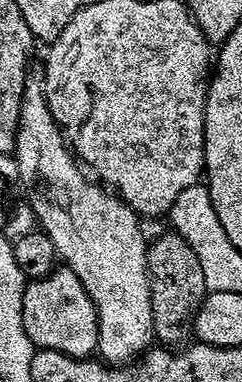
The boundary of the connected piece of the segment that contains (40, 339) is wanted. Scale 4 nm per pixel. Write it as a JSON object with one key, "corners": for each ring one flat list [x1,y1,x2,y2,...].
{"corners":[[64,265,55,266,50,274,27,282,22,316,24,333,28,333,35,348,64,353,73,359,93,356,98,350,98,314,80,277]]}

